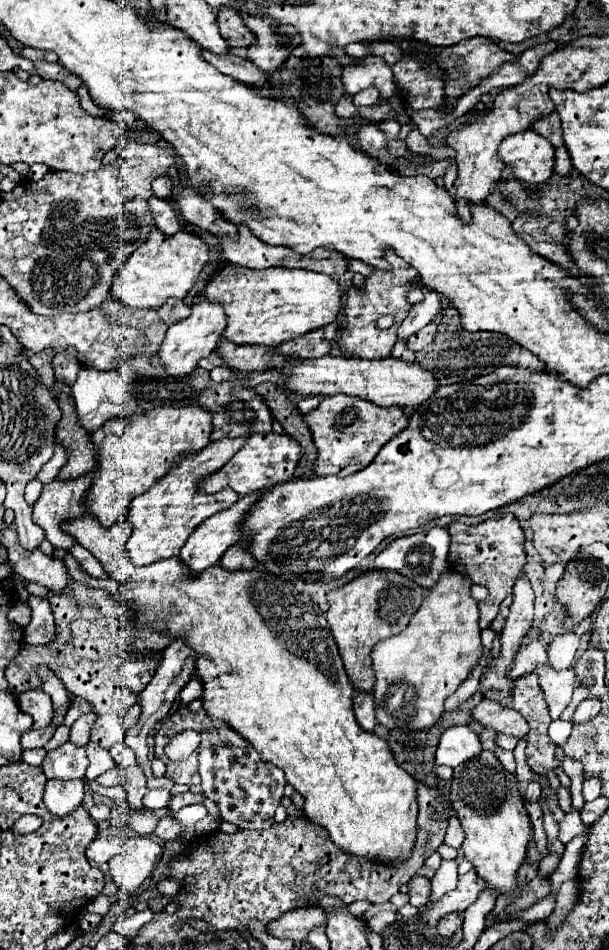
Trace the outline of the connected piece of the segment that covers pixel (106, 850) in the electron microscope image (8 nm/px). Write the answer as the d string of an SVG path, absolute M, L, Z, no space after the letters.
M106 834L106 836L100 836L96 840L92 840L86 848L86 856L90 862L94 864L102 864L102 862L108 862L112 856L116 856L120 850L122 850L122 842L124 838L122 836L114 836L114 834Z

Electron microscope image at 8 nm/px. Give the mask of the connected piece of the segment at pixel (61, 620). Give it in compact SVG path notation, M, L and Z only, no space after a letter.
M74 582L74 590L70 590L70 594L50 594L50 604L58 630L56 640L46 646L22 644L20 654L6 670L8 690L20 694L24 690L38 688L40 680L36 666L46 664L64 682L66 690L86 698L92 704L96 722L90 730L90 742L100 748L108 748L124 736L126 728L122 724L122 714L138 702L138 696L130 694L128 686L122 682L122 674L116 670L118 662L122 662L120 650L164 650L172 642L172 636L166 630L136 626L124 604L116 604L108 592L84 586L80 582Z

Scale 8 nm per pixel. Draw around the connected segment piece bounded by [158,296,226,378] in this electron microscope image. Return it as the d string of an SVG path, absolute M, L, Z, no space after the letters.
M196 296L194 304L192 304L192 314L168 328L166 338L164 338L160 352L158 352L160 366L166 370L168 376L184 378L186 374L190 374L198 366L200 358L208 358L214 352L214 348L222 340L224 326L226 326L226 316L224 316L222 304L208 302L200 296Z

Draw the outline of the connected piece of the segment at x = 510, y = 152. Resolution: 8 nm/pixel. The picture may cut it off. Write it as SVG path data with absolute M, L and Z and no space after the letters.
M522 130L502 140L498 156L526 184L546 182L554 168L554 146L534 130Z

